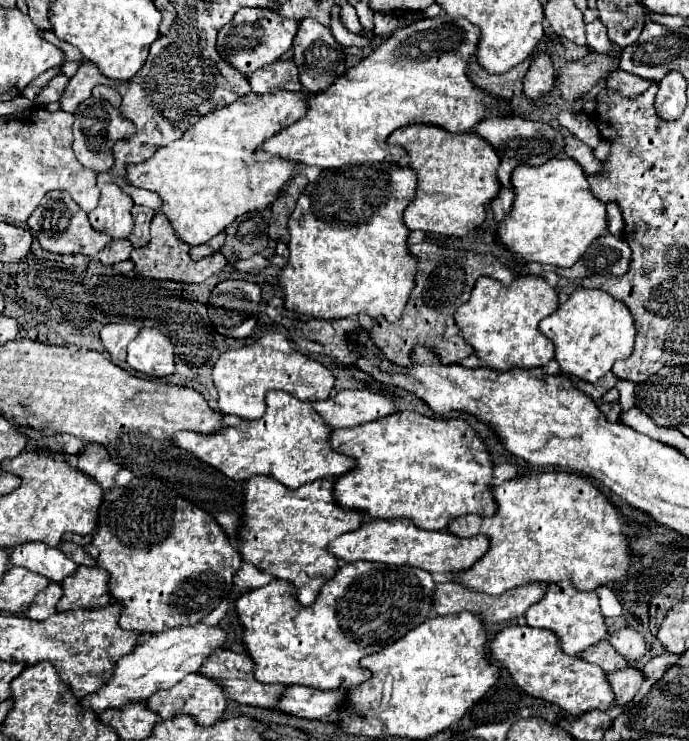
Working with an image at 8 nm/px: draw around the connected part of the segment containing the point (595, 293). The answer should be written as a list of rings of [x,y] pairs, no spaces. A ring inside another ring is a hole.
[[[579,287],[565,303],[557,307],[553,315],[545,317],[539,323],[539,331],[555,345],[555,361],[559,363],[559,373],[583,379],[587,383],[595,383],[605,373],[609,373],[615,361],[627,359],[633,351],[637,333],[633,329],[633,317],[625,305],[601,289],[585,287]]]

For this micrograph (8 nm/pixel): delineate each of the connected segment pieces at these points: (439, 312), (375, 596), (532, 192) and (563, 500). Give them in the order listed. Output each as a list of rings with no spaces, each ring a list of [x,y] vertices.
[[[429,241],[411,245],[409,253],[413,253],[417,259],[417,273],[415,273],[415,287],[411,291],[407,307],[403,309],[401,319],[395,323],[377,319],[373,323],[373,329],[369,331],[371,341],[377,345],[379,351],[383,351],[383,355],[389,361],[395,361],[397,365],[405,365],[405,367],[411,365],[411,353],[417,345],[433,349],[439,361],[445,365],[453,365],[459,359],[473,355],[473,349],[465,345],[459,329],[455,327],[453,313],[457,311],[459,301],[469,299],[473,285],[481,275],[505,275],[505,285],[511,285],[515,279],[515,271],[503,265],[493,255],[451,251],[451,249],[437,247]]]
[[[369,561],[345,563],[337,573],[321,587],[313,605],[297,605],[295,593],[287,581],[273,579],[271,583],[243,593],[237,603],[237,615],[243,627],[245,653],[253,659],[253,675],[261,683],[281,683],[281,685],[309,685],[315,689],[349,689],[361,685],[371,677],[369,669],[359,665],[359,659],[371,655],[397,639],[407,631],[415,629],[419,623],[431,615],[431,593],[435,583],[431,575],[417,567],[377,565]]]
[[[569,157],[553,159],[539,167],[519,165],[511,173],[515,201],[511,213],[497,223],[495,237],[517,257],[513,263],[547,263],[557,267],[573,265],[601,233],[607,233],[607,213],[601,201],[589,193],[587,175]]]
[[[549,471],[549,473],[531,473],[527,477],[517,477],[517,479],[511,479],[511,481],[505,481],[505,483],[495,483],[491,485],[491,495],[495,499],[495,505],[497,505],[497,511],[495,515],[491,517],[481,517],[481,515],[463,515],[463,517],[457,517],[455,521],[451,521],[447,525],[447,531],[451,535],[457,535],[457,537],[473,537],[473,535],[485,535],[489,539],[489,551],[475,563],[471,565],[467,571],[461,571],[457,575],[451,577],[451,581],[455,583],[461,583],[465,589],[471,589],[471,591],[481,591],[481,593],[487,593],[487,595],[501,595],[505,593],[507,589],[513,589],[513,587],[519,587],[519,585],[527,585],[527,583],[555,583],[555,581],[571,581],[573,587],[577,591],[595,591],[597,587],[609,583],[609,581],[617,581],[621,577],[625,577],[627,569],[629,569],[629,563],[631,563],[631,553],[627,549],[627,537],[623,535],[623,529],[627,529],[627,523],[623,521],[619,509],[615,509],[605,495],[601,495],[587,479],[575,475],[575,473],[555,473],[555,471]]]

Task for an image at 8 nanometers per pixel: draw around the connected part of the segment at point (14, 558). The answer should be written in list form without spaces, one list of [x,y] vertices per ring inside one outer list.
[[[41,543],[19,545],[11,553],[11,563],[17,567],[25,567],[27,571],[39,573],[55,583],[61,583],[65,577],[77,571],[77,565],[69,561],[69,557],[61,553],[61,549],[49,549]]]

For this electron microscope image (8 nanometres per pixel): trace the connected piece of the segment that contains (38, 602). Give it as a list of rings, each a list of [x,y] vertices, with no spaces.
[[[47,585],[45,591],[37,593],[33,603],[29,605],[27,617],[33,621],[45,621],[49,615],[55,613],[55,605],[61,599],[61,585]]]

